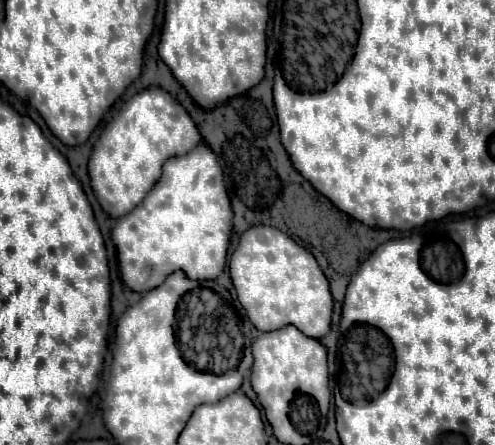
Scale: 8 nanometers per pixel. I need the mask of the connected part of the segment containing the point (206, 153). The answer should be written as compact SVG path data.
M207 143L181 157L171 157L163 173L135 211L117 219L113 243L119 255L123 283L133 291L161 285L171 273L183 269L189 279L217 279L227 263L233 209L223 169Z

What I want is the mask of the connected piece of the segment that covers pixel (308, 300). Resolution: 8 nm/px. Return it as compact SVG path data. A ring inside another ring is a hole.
M255 225L247 229L231 257L229 273L241 305L259 331L295 325L315 339L321 339L329 333L333 315L329 281L315 257L283 231L267 225Z

